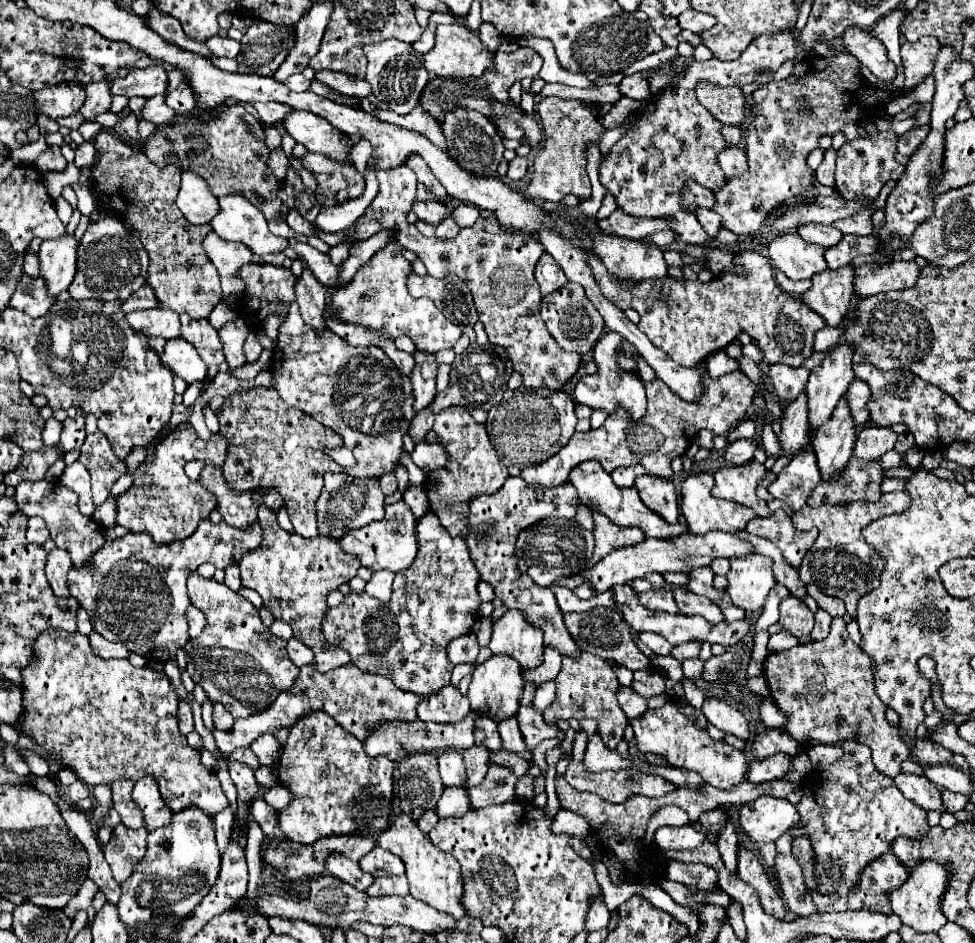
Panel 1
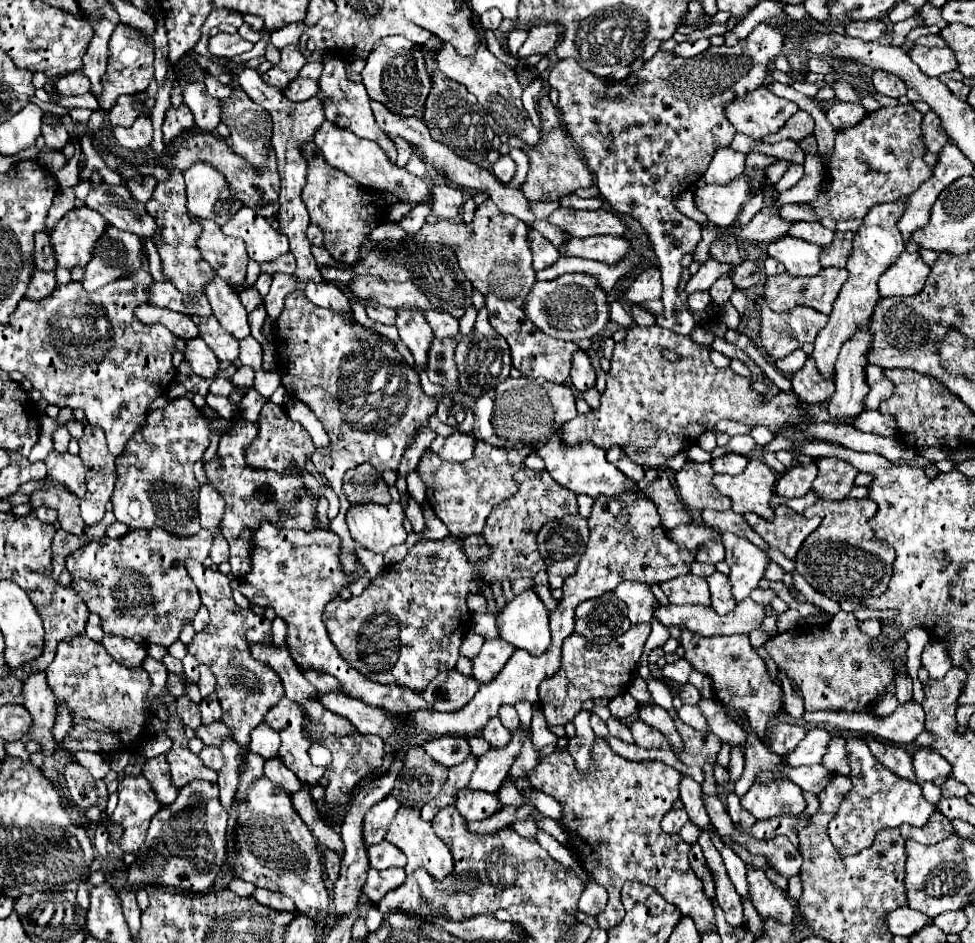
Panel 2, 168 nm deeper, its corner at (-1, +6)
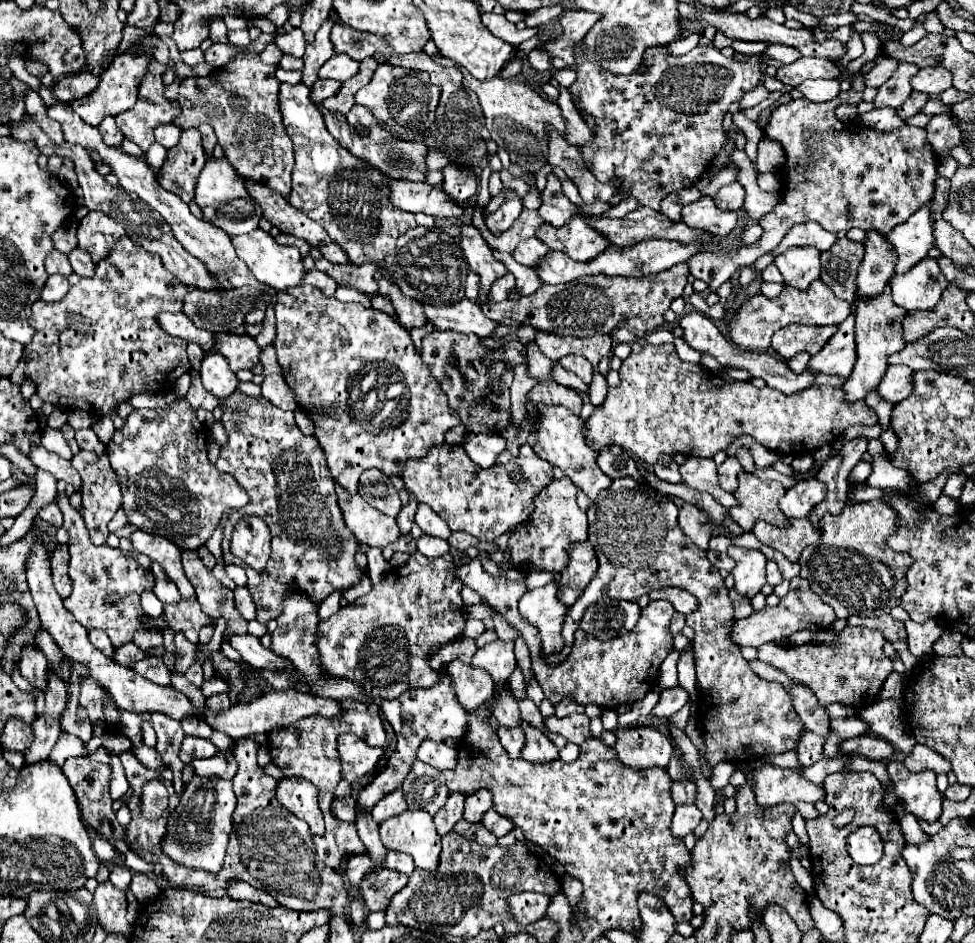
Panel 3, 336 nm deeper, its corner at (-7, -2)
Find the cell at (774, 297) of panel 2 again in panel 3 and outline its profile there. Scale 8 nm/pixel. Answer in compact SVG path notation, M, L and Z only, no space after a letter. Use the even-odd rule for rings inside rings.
M816 279L808 291L798 291L790 285L782 289L782 293L774 299L768 299L764 295L752 297L748 303L742 305L738 315L730 321L730 333L728 339L742 347L742 349L768 349L770 347L770 337L792 323L802 323L802 325L840 325L846 317L850 315L850 305L848 301L840 299L834 295L834 291L822 281Z

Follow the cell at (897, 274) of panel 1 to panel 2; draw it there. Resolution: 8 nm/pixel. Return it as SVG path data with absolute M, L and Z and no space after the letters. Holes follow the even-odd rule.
M904 251L896 263L880 277L878 289L882 297L912 297L924 289L930 267L922 261L920 253Z

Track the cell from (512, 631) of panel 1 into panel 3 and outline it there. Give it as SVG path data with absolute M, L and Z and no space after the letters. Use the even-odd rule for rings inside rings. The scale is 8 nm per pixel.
M556 583L526 591L520 599L520 617L540 631L544 655L558 653L564 645L562 641L562 621L566 617L566 605L556 599Z

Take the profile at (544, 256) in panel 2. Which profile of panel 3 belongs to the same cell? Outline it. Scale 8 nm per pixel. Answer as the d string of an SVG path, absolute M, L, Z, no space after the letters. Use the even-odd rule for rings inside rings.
M532 237L532 239L526 239L522 241L516 251L514 251L514 259L522 265L528 265L528 267L538 267L540 261L550 253L550 247L546 247L546 243L542 243L542 239L538 237Z

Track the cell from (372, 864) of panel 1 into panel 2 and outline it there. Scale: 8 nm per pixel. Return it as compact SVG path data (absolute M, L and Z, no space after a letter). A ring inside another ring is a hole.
M386 841L368 847L368 857L370 857L370 867L374 867L374 869L404 867L404 863L406 863L404 853L398 851L398 847L392 847Z

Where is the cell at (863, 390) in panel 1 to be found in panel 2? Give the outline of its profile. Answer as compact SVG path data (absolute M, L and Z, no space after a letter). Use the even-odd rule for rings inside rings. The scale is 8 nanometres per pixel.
M876 365L866 367L866 381L870 385L870 393L866 395L864 403L868 409L878 409L878 405L894 393L894 383L886 379L884 369Z

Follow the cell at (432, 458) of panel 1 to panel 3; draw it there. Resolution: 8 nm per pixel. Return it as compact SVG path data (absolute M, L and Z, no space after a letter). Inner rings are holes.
M468 433L464 437L462 447L478 467L486 469L486 467L492 467L496 463L496 457L506 447L506 439L498 433L494 433L494 435L490 435L490 433L478 433L478 435Z

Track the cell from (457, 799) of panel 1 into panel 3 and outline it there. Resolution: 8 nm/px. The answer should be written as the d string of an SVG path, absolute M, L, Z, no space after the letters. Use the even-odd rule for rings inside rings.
M490 809L490 811L484 813L482 825L484 825L488 831L492 831L496 837L502 837L502 835L506 835L506 833L510 833L510 831L514 829L514 823L512 823L510 819L498 815L494 809Z

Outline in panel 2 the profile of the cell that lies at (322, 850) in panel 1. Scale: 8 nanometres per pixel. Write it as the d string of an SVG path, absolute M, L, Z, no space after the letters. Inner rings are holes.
M388 795L386 799L382 799L380 803L376 803L374 807L368 809L368 813L364 815L364 841L366 845L376 845L384 839L384 833L388 831L388 825L392 823L392 817L396 815L396 809L400 807L400 803Z

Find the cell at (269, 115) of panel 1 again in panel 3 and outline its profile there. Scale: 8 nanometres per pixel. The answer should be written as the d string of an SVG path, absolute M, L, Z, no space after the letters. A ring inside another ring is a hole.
M326 79L326 81L316 81L314 85L312 85L312 93L310 93L310 99L312 99L312 103L322 103L324 99L328 99L328 97L332 97L332 95L336 95L338 93L338 87L340 87L342 83L338 83L338 81L330 81L330 79Z

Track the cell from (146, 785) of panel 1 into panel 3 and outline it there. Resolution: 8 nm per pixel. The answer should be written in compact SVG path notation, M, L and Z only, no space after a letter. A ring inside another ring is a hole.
M152 713L150 723L158 735L156 751L160 753L162 761L172 769L172 773L174 773L172 783L174 783L176 795L180 797L184 793L184 781L182 781L184 763L178 759L178 751L180 751L182 739L184 739L184 731L176 719L170 719L170 717L158 715L158 713Z

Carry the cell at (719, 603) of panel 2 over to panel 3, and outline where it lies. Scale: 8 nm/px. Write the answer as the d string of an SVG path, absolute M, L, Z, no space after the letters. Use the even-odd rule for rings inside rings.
M730 589L728 591L730 599L732 599L732 607L734 607L734 619L742 619L746 615L752 613L752 605L750 605L750 599L742 597L736 593L736 589Z

